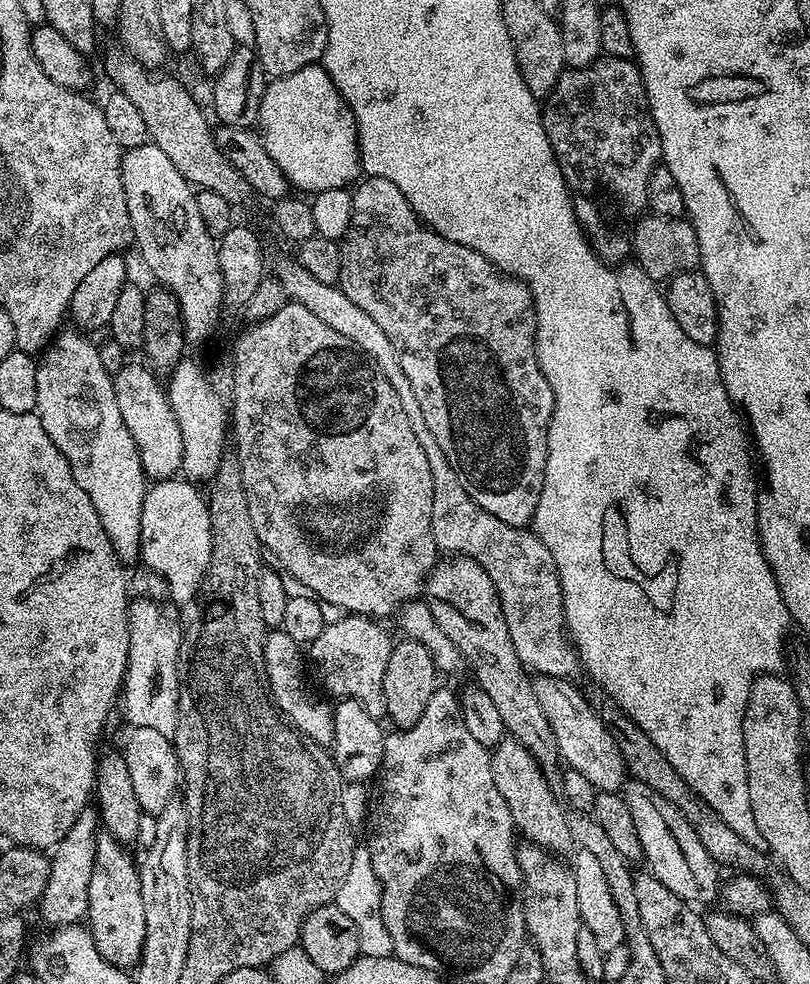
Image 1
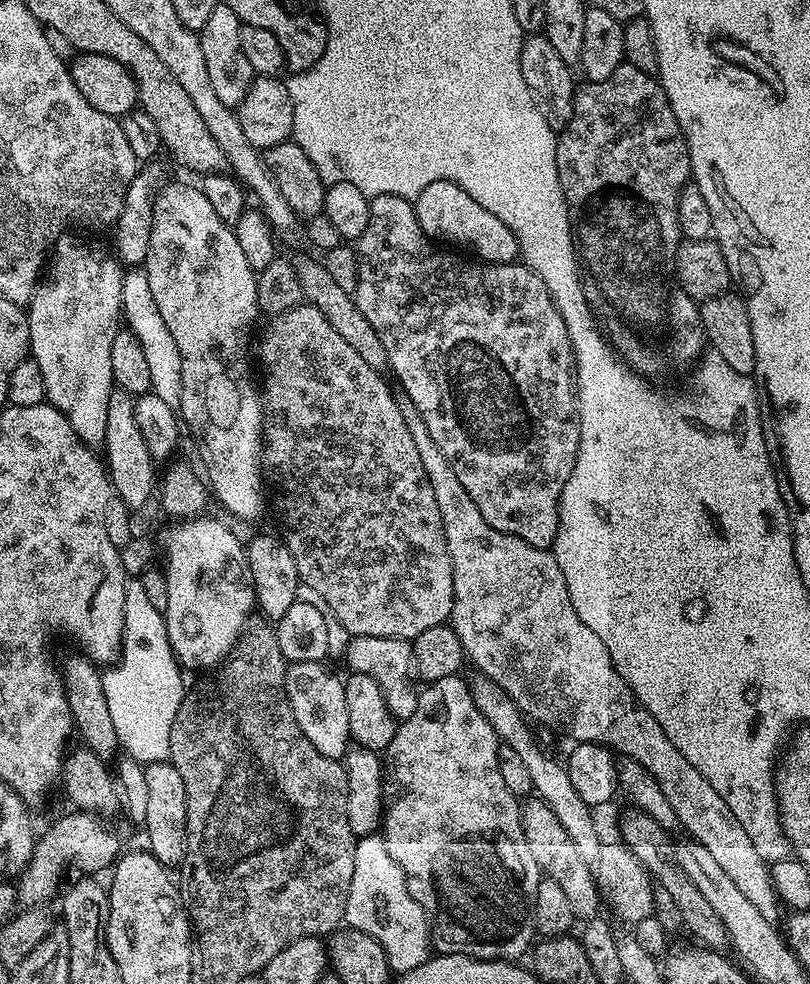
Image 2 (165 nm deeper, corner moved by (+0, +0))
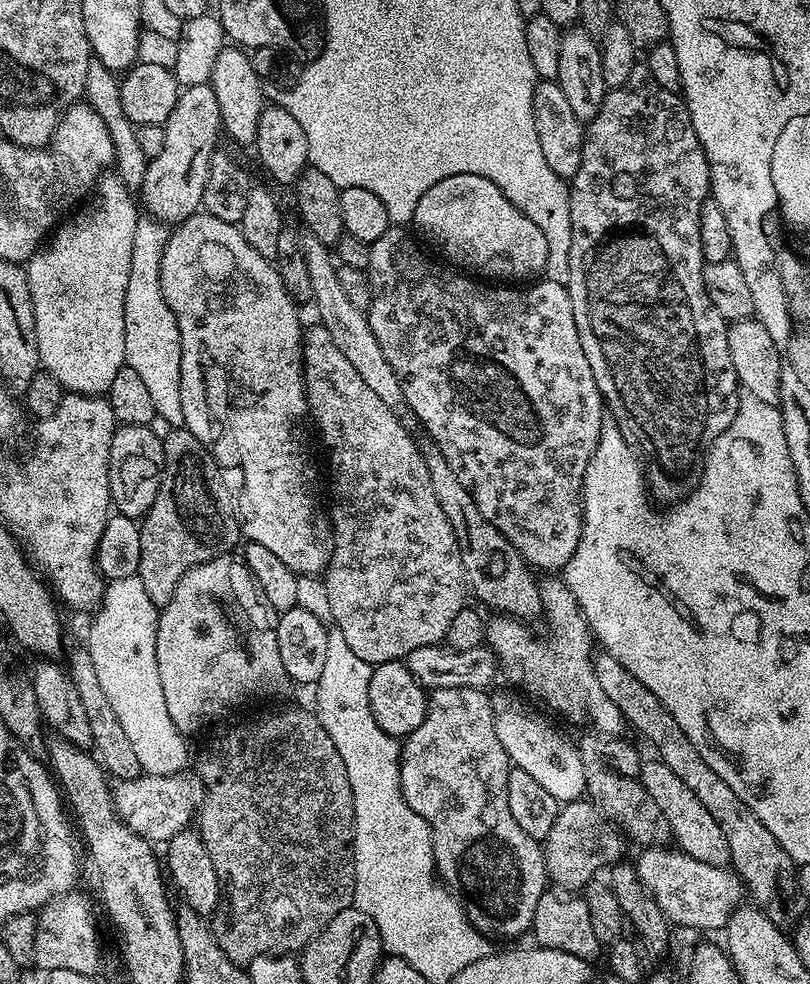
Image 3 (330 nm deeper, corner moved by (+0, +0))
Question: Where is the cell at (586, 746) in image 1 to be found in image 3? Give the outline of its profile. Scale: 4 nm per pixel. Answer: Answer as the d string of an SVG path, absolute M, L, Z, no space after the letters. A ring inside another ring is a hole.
M658 758L651 759L645 759L641 763L638 779L646 794L650 794L650 798L658 802L662 814L666 814L675 847L698 862L706 862L706 866L725 867L730 861L730 845L722 835L722 826L714 822L713 816L706 811L706 806L702 806L698 798L694 798L694 790L690 790L690 786L686 786L686 782L682 782L682 778L678 778L678 774L670 770L670 766L666 766Z

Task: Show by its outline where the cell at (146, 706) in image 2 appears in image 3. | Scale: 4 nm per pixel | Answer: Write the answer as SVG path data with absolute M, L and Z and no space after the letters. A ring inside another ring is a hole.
M117 576L104 589L104 597L91 617L92 629L86 641L98 682L143 766L184 764L188 760L185 733L170 722L162 694L162 678L158 678L156 634L162 628L160 616L139 576Z

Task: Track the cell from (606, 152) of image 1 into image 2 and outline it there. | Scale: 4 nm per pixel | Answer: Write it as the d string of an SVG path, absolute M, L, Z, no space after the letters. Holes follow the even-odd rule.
M625 62L618 66L618 70L614 70L614 74L610 74L610 78L602 78L602 82L590 80L581 83L576 89L574 110L568 127L559 133L556 141L556 161L558 162L558 178L568 203L568 218L572 221L572 238L576 242L576 254L584 281L584 293L588 304L602 325L604 335L608 337L608 343L615 348L617 356L633 372L645 378L651 377L651 372L660 372L663 368L680 368L683 364L695 365L706 348L704 327L700 321L697 301L680 287L674 271L676 251L682 243L678 222L678 198L682 194L684 185L689 183L692 167L684 135L678 126L678 118L674 118L674 110L670 110L670 102L666 98L664 87L660 85L659 79L650 74L642 74L638 66L630 66Z

